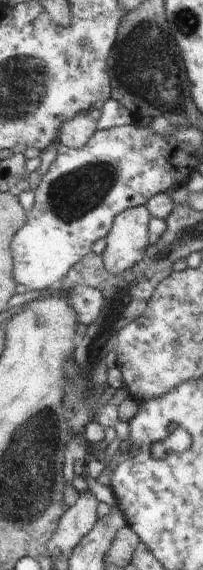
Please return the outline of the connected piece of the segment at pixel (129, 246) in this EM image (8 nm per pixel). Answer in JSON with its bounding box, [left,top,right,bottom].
[101,205,150,274]

